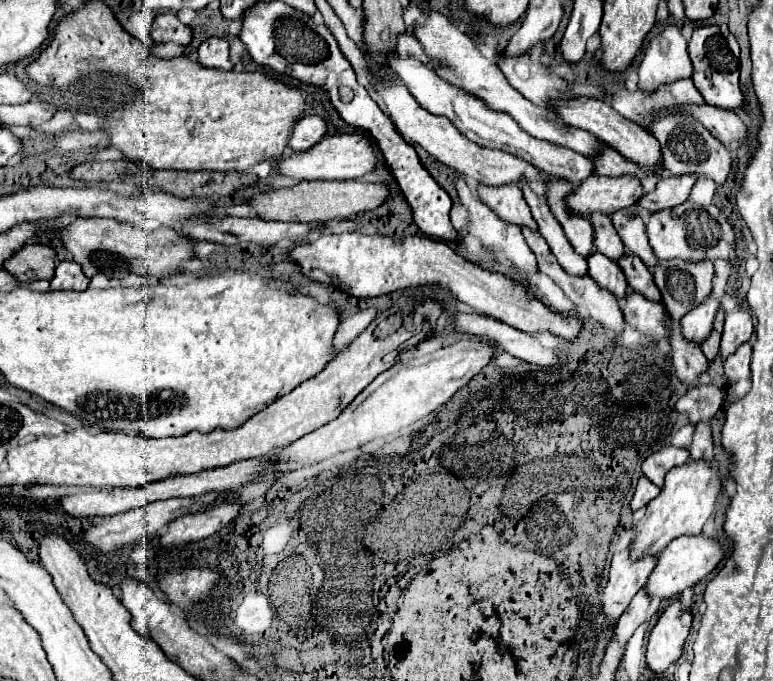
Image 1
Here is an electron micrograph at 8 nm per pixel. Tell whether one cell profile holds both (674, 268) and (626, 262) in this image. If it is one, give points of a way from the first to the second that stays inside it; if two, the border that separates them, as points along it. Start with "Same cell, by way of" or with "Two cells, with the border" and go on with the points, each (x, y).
Two cells, with the border (652, 269), (652, 274), (655, 283), (657, 284), (657, 287), (659, 288), (659, 291), (662, 295), (662, 302)

